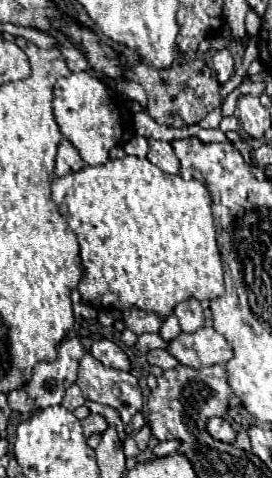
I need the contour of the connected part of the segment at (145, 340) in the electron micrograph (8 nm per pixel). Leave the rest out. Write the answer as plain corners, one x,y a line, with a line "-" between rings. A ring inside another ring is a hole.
142,334
140,338
138,338
138,342
136,342
136,348
142,352
142,354
146,354
146,352
150,352
150,350
154,350
154,348
168,348
168,344
160,338
160,334

